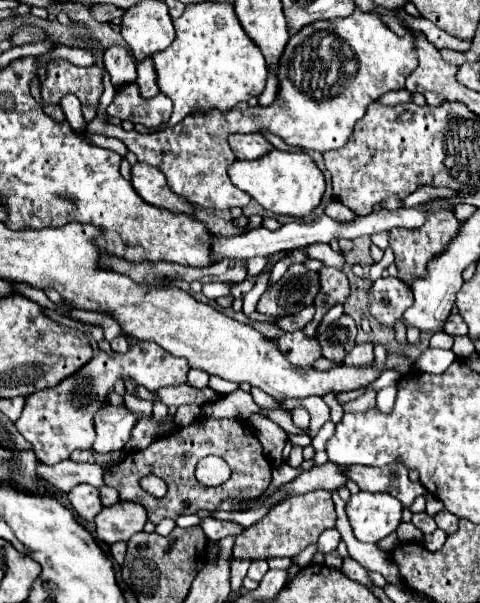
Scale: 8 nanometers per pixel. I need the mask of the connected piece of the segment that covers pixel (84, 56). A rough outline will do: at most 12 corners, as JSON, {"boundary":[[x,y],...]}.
{"boundary":[[55,46],[41,56],[41,64],[51,58],[67,58],[77,66],[93,66],[95,56],[87,48]]}

